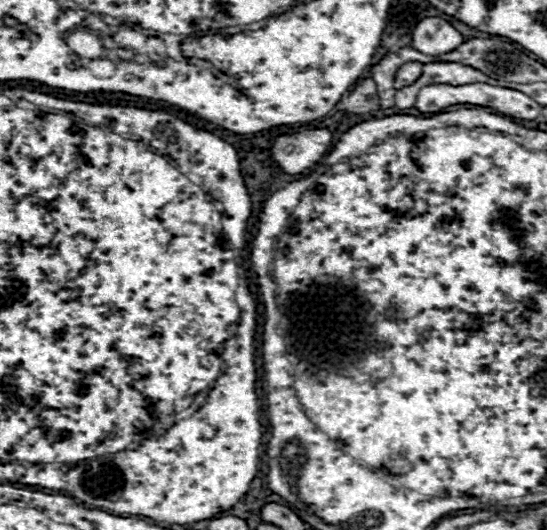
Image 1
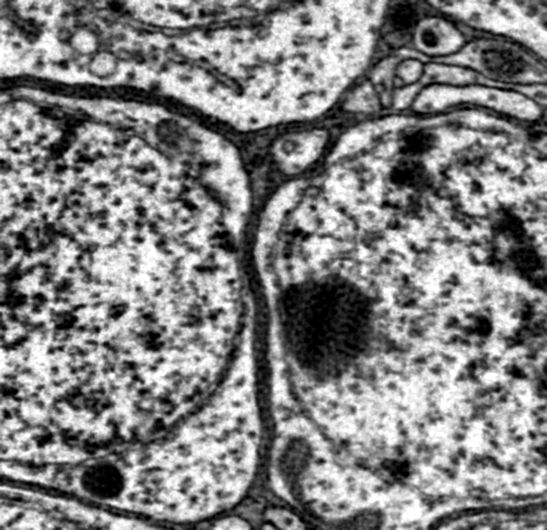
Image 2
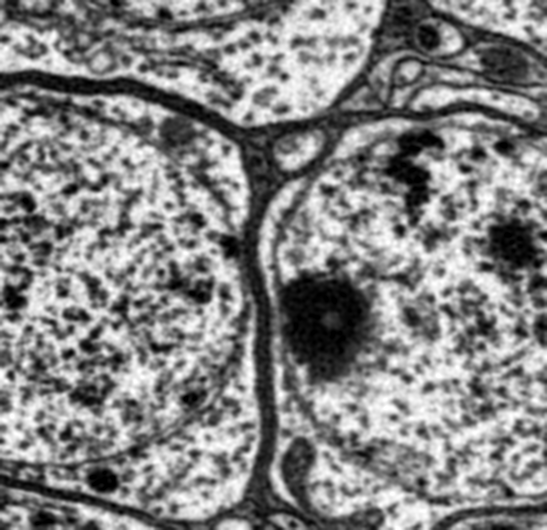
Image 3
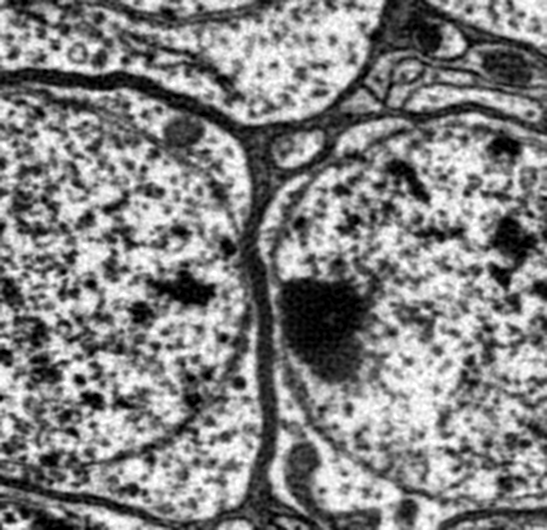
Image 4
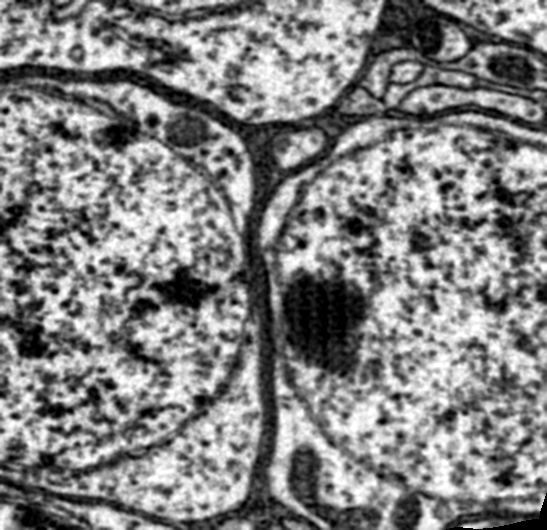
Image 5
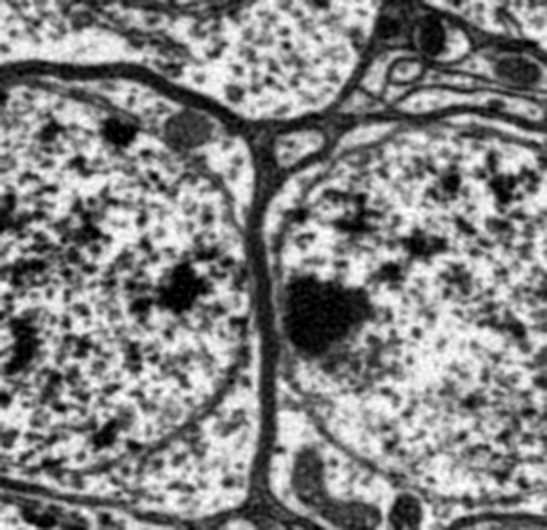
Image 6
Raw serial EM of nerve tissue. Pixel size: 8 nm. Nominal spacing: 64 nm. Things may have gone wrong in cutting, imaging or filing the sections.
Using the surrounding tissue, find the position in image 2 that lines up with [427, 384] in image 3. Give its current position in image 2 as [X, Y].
[427, 384]

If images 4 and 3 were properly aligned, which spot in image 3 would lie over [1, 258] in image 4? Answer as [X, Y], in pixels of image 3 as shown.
[1, 258]

